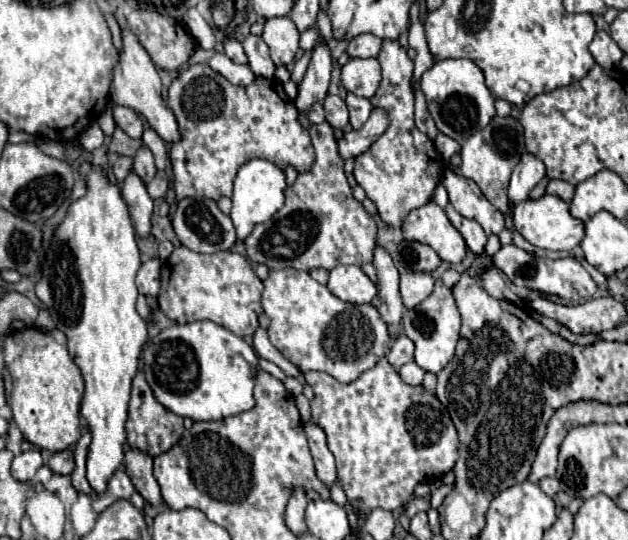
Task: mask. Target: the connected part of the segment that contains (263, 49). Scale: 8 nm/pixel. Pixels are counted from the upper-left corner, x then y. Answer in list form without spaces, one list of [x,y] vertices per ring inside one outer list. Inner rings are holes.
[[[249,35],[243,41],[243,47],[249,57],[249,67],[255,71],[255,75],[265,77],[265,79],[273,79],[275,77],[275,63],[269,57],[269,47],[265,45],[265,41],[261,37]]]

